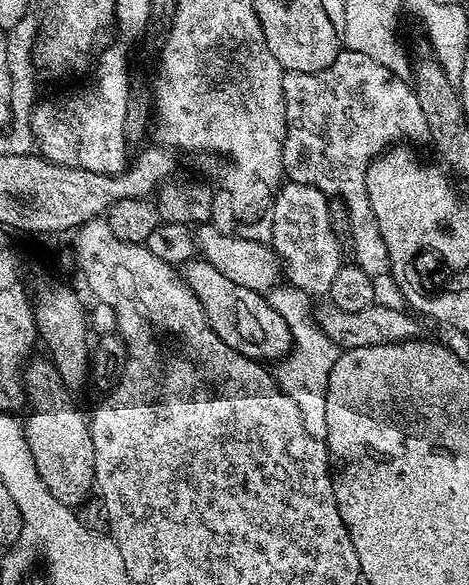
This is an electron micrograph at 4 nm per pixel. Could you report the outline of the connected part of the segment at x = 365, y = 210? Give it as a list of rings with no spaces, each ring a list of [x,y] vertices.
[[[347,48],[320,72],[288,70],[282,79],[286,109],[286,135],[282,141],[285,177],[344,200],[351,220],[348,246],[354,249],[353,265],[364,268],[371,278],[381,279],[381,274],[389,271],[390,257],[368,200],[366,173],[371,162],[391,146],[403,140],[425,143],[429,139],[428,120],[424,120],[413,85],[364,53]]]

